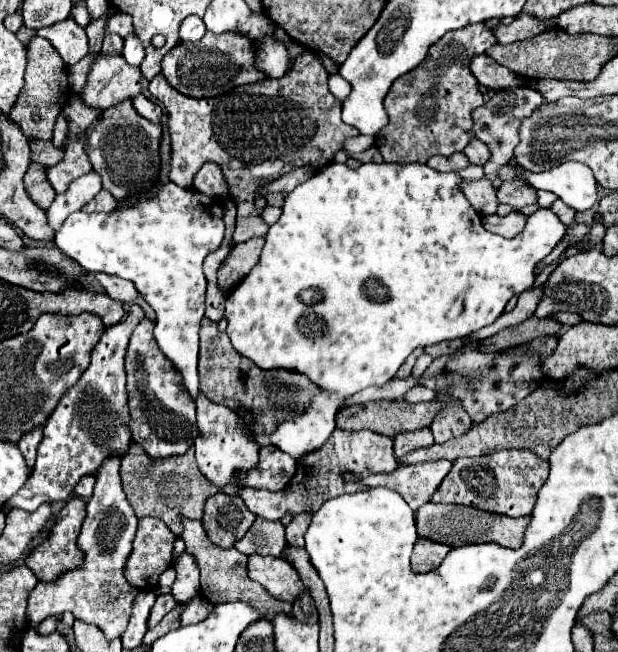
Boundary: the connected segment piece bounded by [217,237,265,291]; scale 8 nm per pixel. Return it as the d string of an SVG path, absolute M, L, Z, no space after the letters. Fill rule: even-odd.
M251 239L233 247L233 251L223 259L217 271L217 285L225 291L231 289L237 281L241 281L251 267L257 263L259 253L263 249L265 239Z

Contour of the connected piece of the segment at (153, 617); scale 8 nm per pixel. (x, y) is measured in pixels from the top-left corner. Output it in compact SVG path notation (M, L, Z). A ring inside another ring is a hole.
M159 595L157 601L155 601L155 605L153 605L153 609L151 609L151 613L149 613L147 627L153 629L163 619L163 615L169 613L175 605L177 605L177 601L173 599L173 595Z

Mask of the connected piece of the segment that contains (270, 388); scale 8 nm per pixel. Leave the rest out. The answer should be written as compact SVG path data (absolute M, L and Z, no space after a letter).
M203 317L201 319L201 353L199 353L199 375L201 375L201 393L213 401L227 405L233 411L239 413L251 413L251 429L257 433L269 435L269 431L275 431L279 423L285 419L293 419L295 415L305 413L311 399L321 393L321 387L317 387L309 377L303 373L287 371L287 369L261 369L253 361L237 355L233 349L229 337L225 331L217 329L217 323Z

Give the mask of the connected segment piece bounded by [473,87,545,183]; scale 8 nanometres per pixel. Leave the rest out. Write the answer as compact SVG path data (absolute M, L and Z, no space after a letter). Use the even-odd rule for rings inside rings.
M511 87L511 89L501 89L501 91L485 91L485 103L473 111L473 131L479 141L483 141L491 149L491 159L485 163L485 177L489 181L499 179L501 167L505 167L513 159L513 149L519 143L519 127L521 119L527 119L541 103L545 97L533 89L533 87Z

